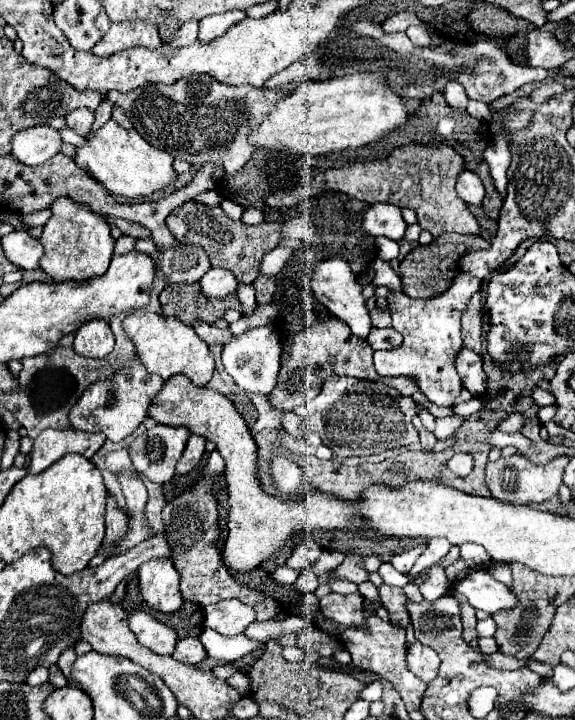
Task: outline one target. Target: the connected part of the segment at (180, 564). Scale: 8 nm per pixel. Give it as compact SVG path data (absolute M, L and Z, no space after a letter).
M214 450L204 466L202 478L196 485L184 490L174 500L166 502L166 506L162 508L164 534L168 536L168 546L172 546L174 552L172 564L180 574L180 592L184 600L198 606L208 606L220 600L238 598L240 602L254 608L256 620L270 620L280 610L276 600L246 586L240 586L232 576L214 576L214 532L218 528L218 540L220 540L220 526L218 526L218 498L212 496L212 488L216 476L220 476L222 472L224 472L224 460Z

